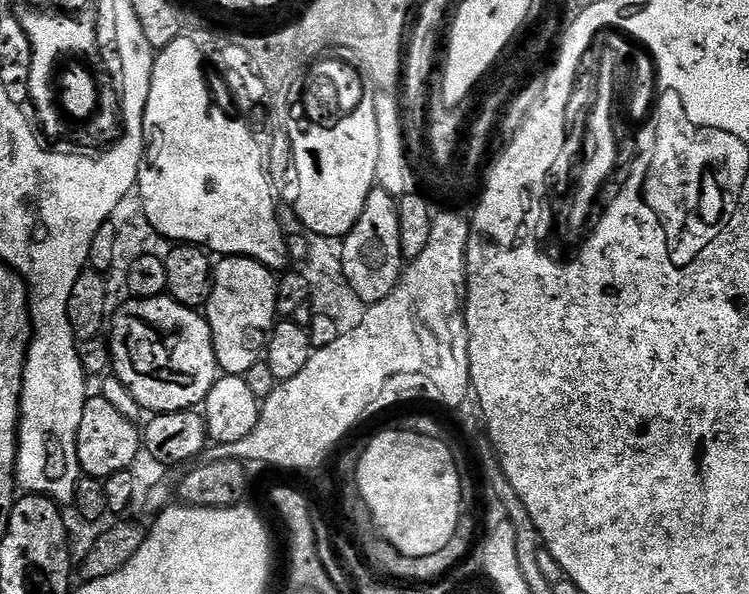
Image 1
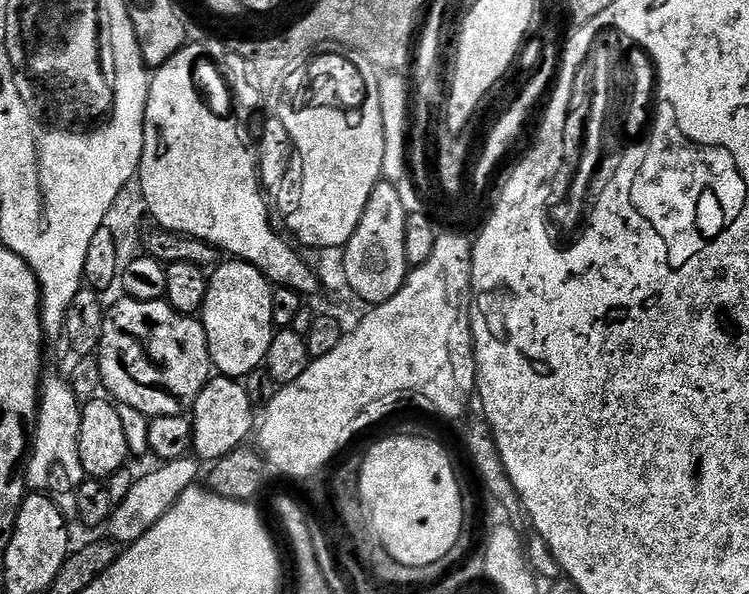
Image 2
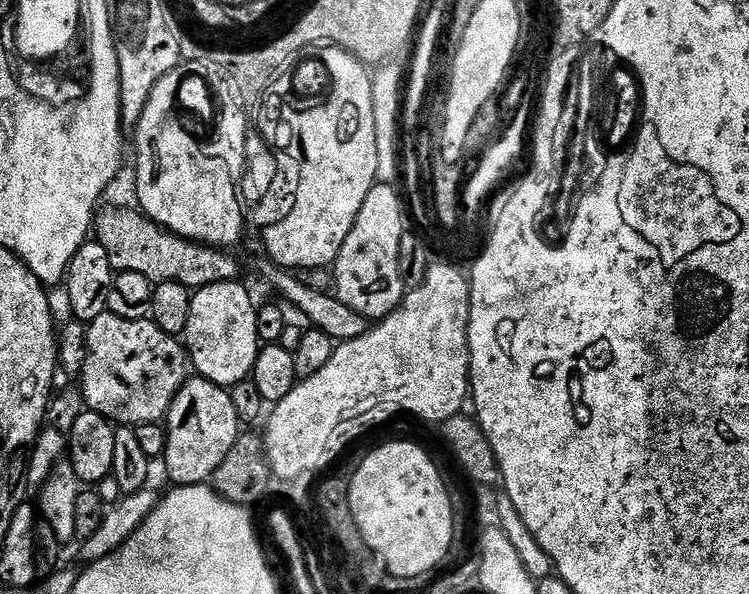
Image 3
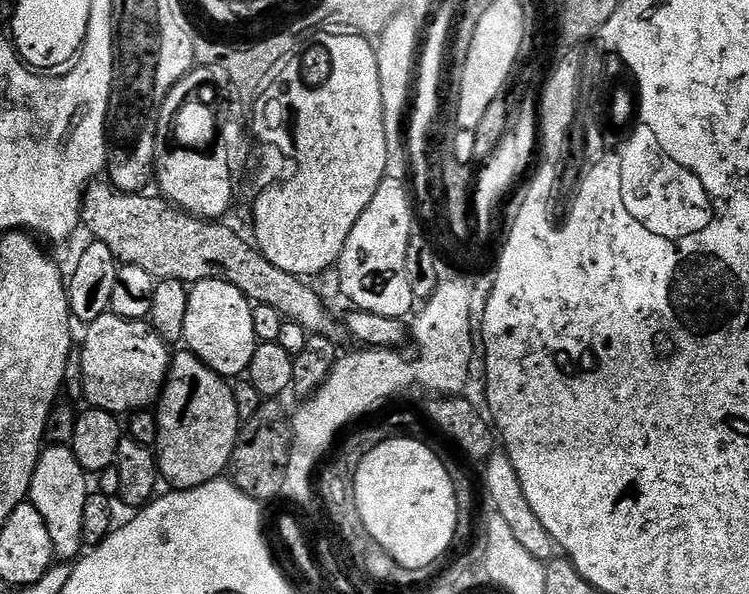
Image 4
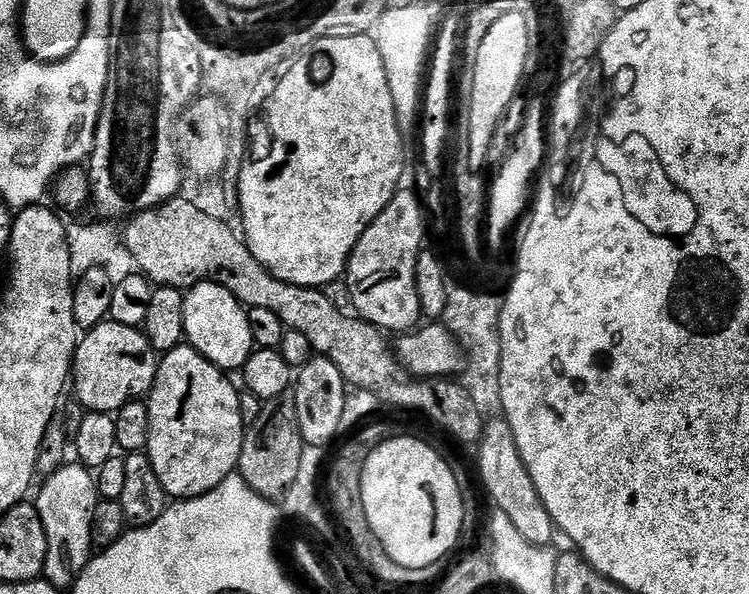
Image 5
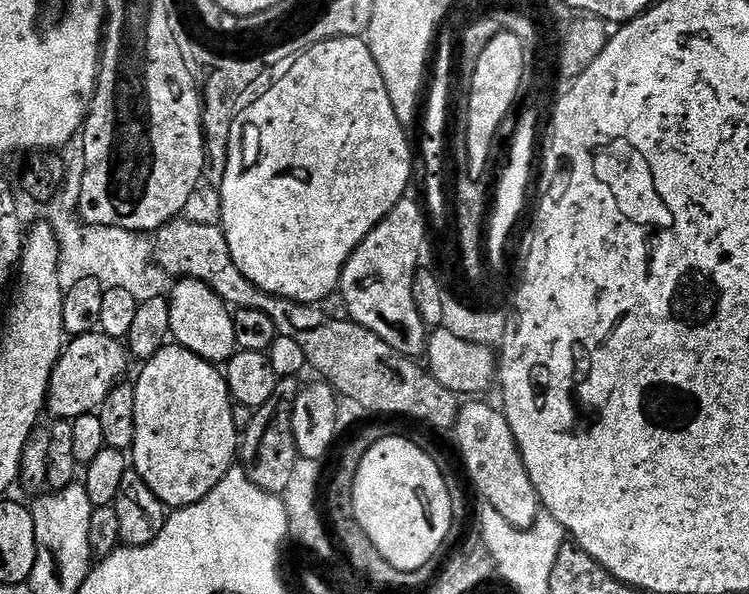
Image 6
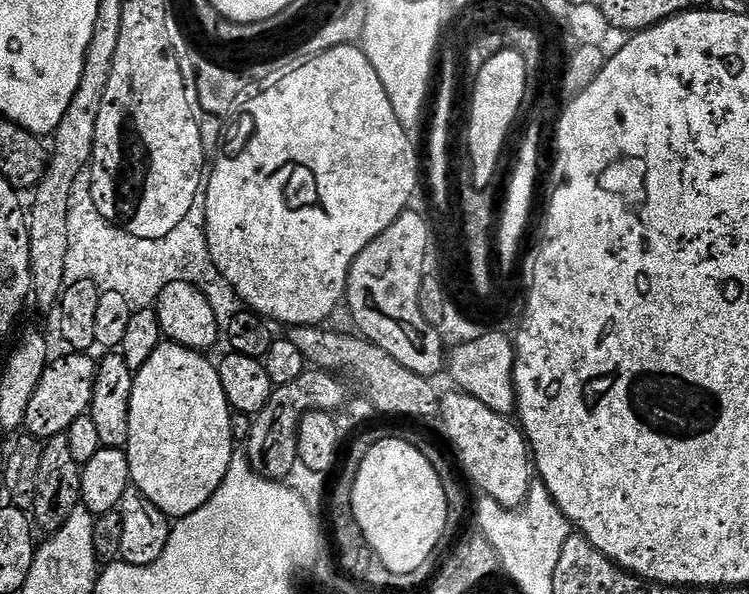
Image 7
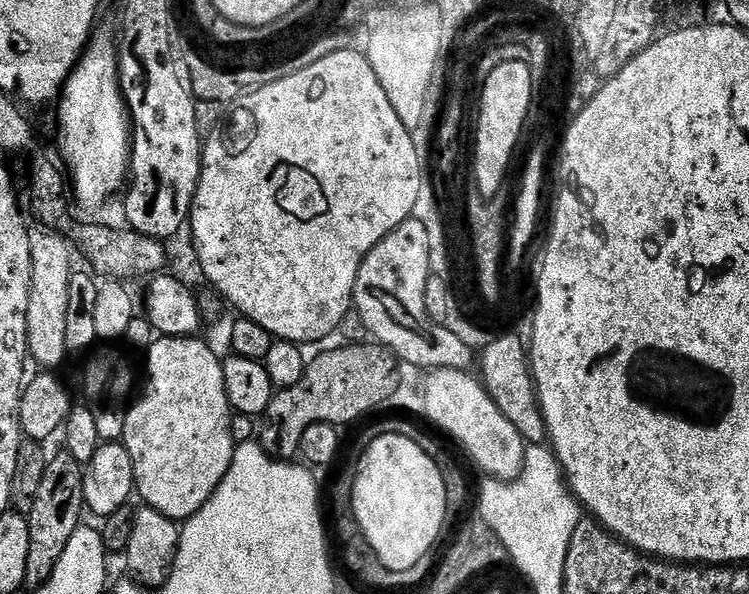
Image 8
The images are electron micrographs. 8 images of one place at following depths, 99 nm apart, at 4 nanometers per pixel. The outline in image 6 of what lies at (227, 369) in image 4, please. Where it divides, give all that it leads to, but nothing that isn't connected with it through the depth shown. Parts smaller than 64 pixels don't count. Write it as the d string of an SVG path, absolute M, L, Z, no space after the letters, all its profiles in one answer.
M180 278L175 281L172 296L167 297L170 306L171 339L181 348L198 354L203 360L223 365L238 349L234 338L234 322L229 305L208 284L200 280Z

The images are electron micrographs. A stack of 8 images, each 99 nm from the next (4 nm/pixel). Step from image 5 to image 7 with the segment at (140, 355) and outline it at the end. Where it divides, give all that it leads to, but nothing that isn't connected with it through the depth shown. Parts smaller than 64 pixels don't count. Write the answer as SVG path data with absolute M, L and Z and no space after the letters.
M88 354L68 355L72 356L60 356L57 360L55 357L49 363L42 374L42 382L38 382L38 390L34 390L34 398L30 398L30 406L26 406L23 431L41 442L67 433L74 418L85 415L92 406L97 361L92 361Z

